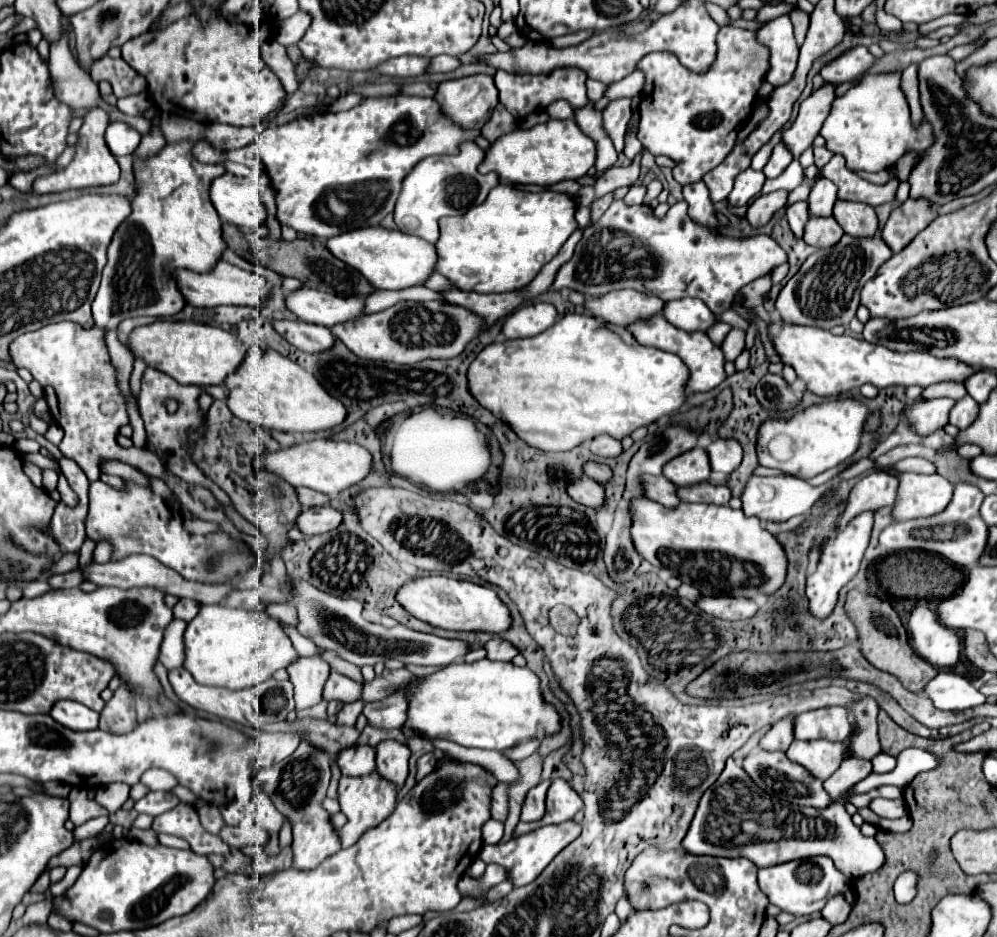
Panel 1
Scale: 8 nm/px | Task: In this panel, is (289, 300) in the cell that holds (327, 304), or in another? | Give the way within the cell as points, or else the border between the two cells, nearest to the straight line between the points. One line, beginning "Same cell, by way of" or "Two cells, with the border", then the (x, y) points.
Same cell, by way of (315, 301)

